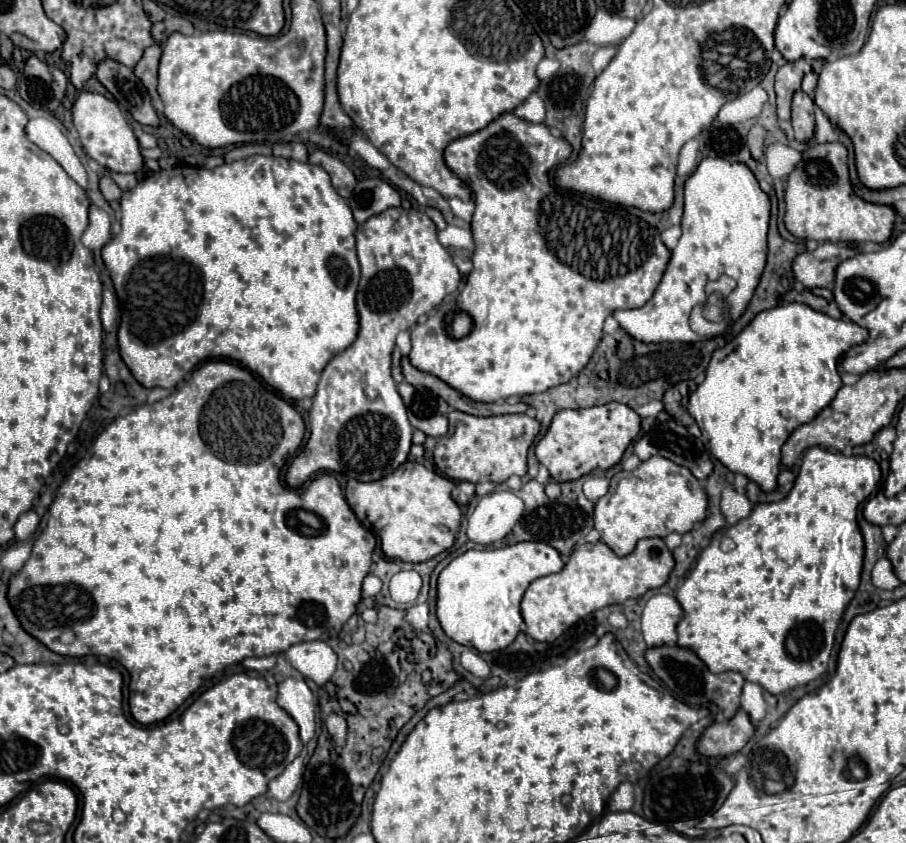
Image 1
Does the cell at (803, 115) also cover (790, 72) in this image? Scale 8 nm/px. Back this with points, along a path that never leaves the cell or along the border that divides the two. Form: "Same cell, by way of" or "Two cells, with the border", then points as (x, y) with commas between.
Two cells, with the border (791, 122), (793, 95), (800, 89)

